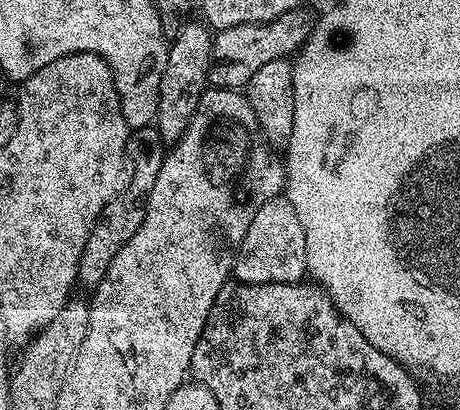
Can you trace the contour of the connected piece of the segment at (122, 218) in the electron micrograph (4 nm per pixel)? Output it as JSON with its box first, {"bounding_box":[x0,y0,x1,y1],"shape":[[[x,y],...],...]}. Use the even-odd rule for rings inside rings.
{"bounding_box":[77,124,165,291],"shape":[[[154,124],[140,129],[132,129],[127,134],[127,160],[131,170],[131,182],[127,190],[120,193],[105,206],[99,216],[99,222],[93,227],[89,239],[85,243],[85,251],[81,251],[81,259],[77,267],[77,281],[87,291],[94,290],[96,285],[105,279],[105,271],[109,271],[109,263],[117,259],[117,251],[133,239],[137,227],[141,227],[141,219],[145,219],[147,197],[153,191],[153,183],[157,183],[157,171],[161,171],[161,163],[165,156],[165,146],[158,129]]]}

